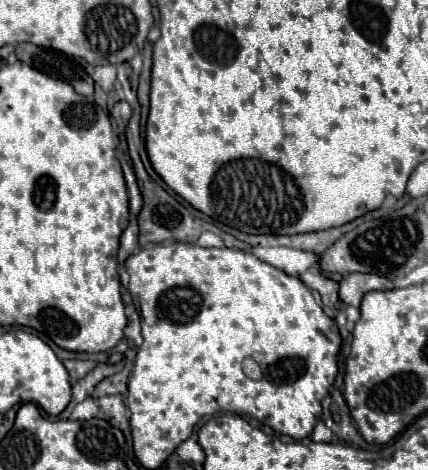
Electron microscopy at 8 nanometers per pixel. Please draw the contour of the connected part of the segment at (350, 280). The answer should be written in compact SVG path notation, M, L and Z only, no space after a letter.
M348 274L342 282L340 282L340 300L350 304L350 306L360 306L360 300L366 292L372 290L392 290L394 284L392 280L384 278L384 276L376 276L376 274Z

